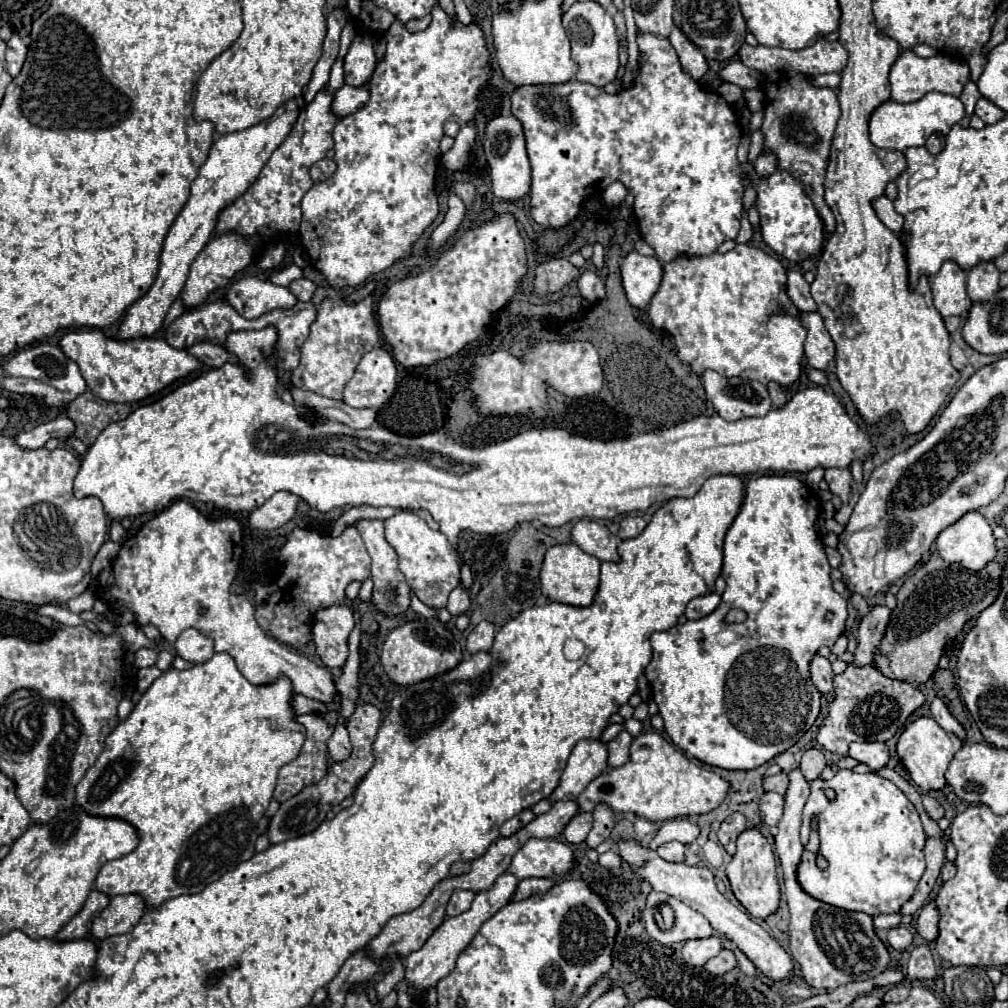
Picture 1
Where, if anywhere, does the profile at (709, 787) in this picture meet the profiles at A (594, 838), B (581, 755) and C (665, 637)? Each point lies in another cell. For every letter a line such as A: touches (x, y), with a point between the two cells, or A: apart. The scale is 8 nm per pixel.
A: touches (606, 804)
B: touches (590, 782)
C: touches (680, 749)

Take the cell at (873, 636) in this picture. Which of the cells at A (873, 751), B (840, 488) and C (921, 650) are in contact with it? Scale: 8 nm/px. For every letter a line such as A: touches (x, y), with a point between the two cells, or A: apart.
A: apart
B: apart
C: touches (883, 636)

